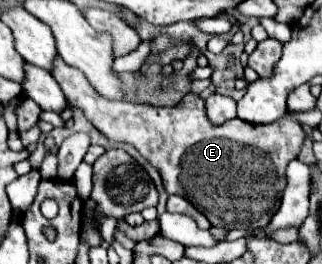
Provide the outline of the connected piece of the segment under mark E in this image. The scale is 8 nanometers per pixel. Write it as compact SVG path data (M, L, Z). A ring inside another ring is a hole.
M59 55L55 57L51 75L59 83L61 91L65 93L67 101L73 107L79 107L85 111L87 119L111 141L115 143L131 143L137 147L137 151L151 161L155 169L159 169L165 189L169 195L179 195L193 203L209 221L227 221L227 223L269 223L275 211L281 203L281 193L285 189L285 167L291 159L295 159L301 151L305 133L301 123L293 117L293 113L283 115L283 119L277 119L269 125L251 125L243 123L241 119L229 119L223 125L211 125L205 109L203 99L199 95L185 95L183 101L177 107L149 107L139 105L131 101L109 101L101 99L101 95L95 95L95 89L91 83L87 83L87 77L63 63Z

